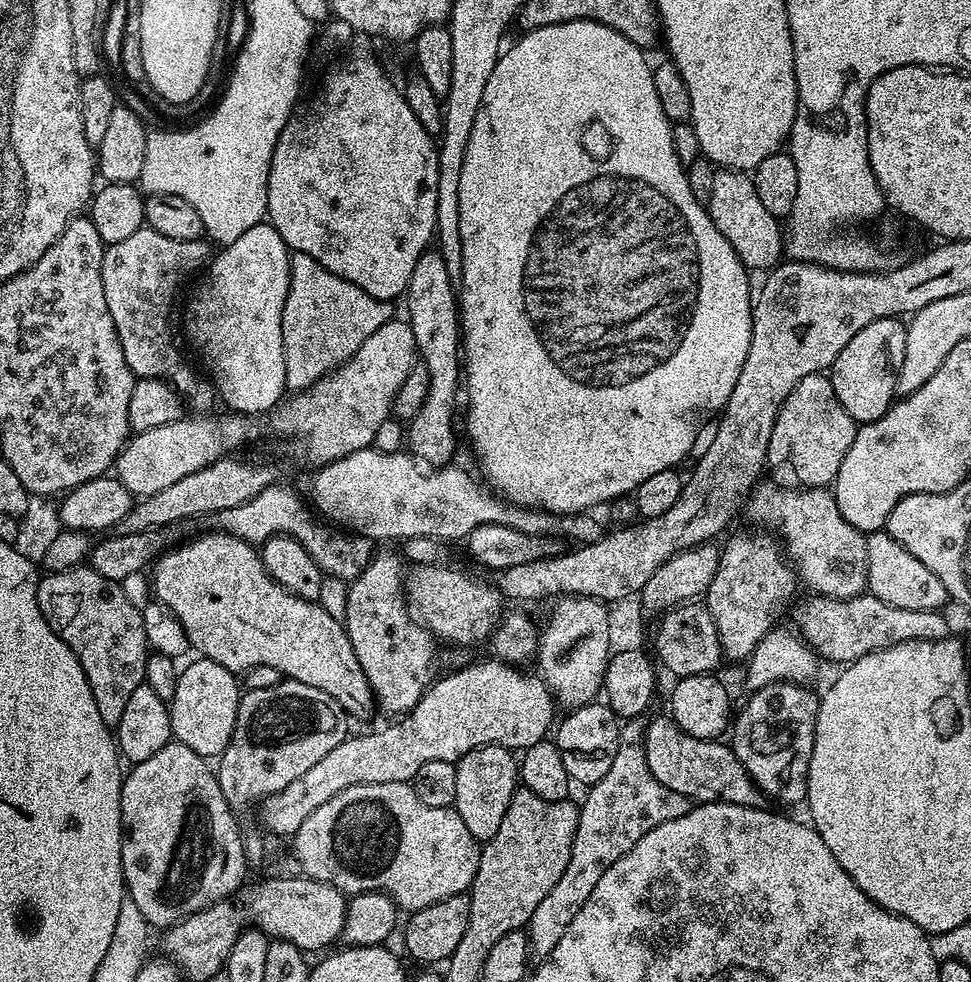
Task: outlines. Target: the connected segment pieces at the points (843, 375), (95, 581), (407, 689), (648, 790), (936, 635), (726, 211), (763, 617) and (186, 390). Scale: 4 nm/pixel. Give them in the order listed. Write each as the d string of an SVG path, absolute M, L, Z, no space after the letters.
M889 318L870 322L870 326L862 326L862 330L858 330L858 334L846 342L846 350L842 350L842 354L838 354L832 363L830 379L834 394L838 394L838 402L846 406L846 414L850 414L857 425L869 424L882 418L882 414L886 414L886 410L897 399L896 379L906 354L908 333L907 327L900 323L899 319Z
M91 566L47 573L38 586L38 606L46 622L59 634L62 642L66 642L70 650L74 650L86 674L86 682L90 682L94 702L98 702L98 714L102 714L102 722L110 726L116 725L122 718L130 694L134 694L139 684L145 683L144 668L150 655L141 609L132 605L131 598L122 588L119 583L107 580Z
M377 551L356 580L348 584L346 612L342 619L344 628L348 631L350 646L354 646L354 654L370 682L379 711L381 708L384 712L396 712L395 714L411 712L433 683L432 671L436 668L437 641L423 624L414 619L405 592L406 572L404 576L403 562L392 552Z
M632 718L621 727L618 754L614 754L610 770L606 770L604 777L587 789L588 797L580 808L580 821L574 834L574 846L570 850L570 862L566 862L562 878L558 878L558 883L550 889L546 898L542 898L538 910L534 910L528 920L528 946L537 961L544 960L550 950L558 946L570 922L574 922L574 914L582 910L586 898L590 898L594 886L598 886L598 878L602 878L602 874L610 870L610 866L614 866L614 862L618 862L626 850L634 850L642 834L654 830L654 826L662 822L682 818L682 814L694 807L693 801L662 786L662 782L650 774L643 746L645 725L640 723L639 719Z
M815 594L807 598L809 600L796 612L800 623L798 631L821 661L833 660L839 666L847 666L866 654L902 642L943 640L949 635L941 611L901 610L899 606L886 606L886 602L870 594L852 596L848 600Z
M721 168L713 176L714 186L711 187L707 209L714 226L722 230L722 238L726 238L730 246L734 246L745 268L771 270L776 267L786 252L786 236L782 231L781 221L774 214L770 214L766 206L762 206L758 190L754 190L751 175L748 172L738 172L735 168Z
M756 530L753 536L732 536L729 538L728 545L723 545L718 570L706 593L706 603L714 618L714 626L718 626L718 638L727 659L744 662L751 657L758 642L762 642L765 634L777 627L779 620L776 619L783 614L784 606L795 594L796 584L798 588L796 569L786 559L775 535Z
M147 226L134 230L130 238L123 242L114 242L104 249L102 258L102 290L106 290L106 306L110 310L110 318L114 318L114 330L118 334L118 342L122 342L122 354L126 354L126 366L130 366L132 375L141 380L162 380L172 385L180 393L183 403L193 408L193 413L204 414L217 406L218 397L211 379L199 380L196 372L180 357L176 349L176 340L172 337L172 307L176 304L176 295L180 287L199 270L209 263L209 241L179 240L166 238L166 234L158 234L158 230Z

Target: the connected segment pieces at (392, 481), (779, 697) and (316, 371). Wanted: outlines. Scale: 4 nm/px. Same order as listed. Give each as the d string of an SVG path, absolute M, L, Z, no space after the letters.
M374 447L363 448L354 454L344 456L332 463L321 465L312 482L312 496L315 509L325 519L337 527L346 529L355 535L364 536L373 542L380 540L411 540L414 537L430 536L444 542L456 538L467 539L468 535L484 524L498 524L512 527L520 532L532 535L552 535L563 539L576 540L578 544L593 544L603 538L606 526L591 513L573 513L571 516L558 516L555 513L545 513L541 509L520 508L503 501L493 493L486 491L464 470L455 465L432 467L428 460L415 455L399 453L382 453Z
M779 682L777 684L767 684L765 688L757 688L751 693L752 697L744 704L744 709L735 713L734 719L730 724L730 747L736 753L736 757L742 762L742 766L748 771L748 777L760 787L760 791L765 797L781 800L784 804L796 804L805 799L808 795L808 767L810 766L810 754L814 750L814 730L816 729L816 709L818 707L817 693L811 692L811 687L803 684L789 684L787 682Z
M292 252L290 259L290 286L286 294L286 306L282 310L282 346L286 358L287 387L293 393L303 392L305 388L311 388L321 380L323 376L329 376L335 368L341 368L347 360L382 326L387 320L393 319L393 305L386 300L379 300L366 290L354 286L346 278L326 270L310 254Z

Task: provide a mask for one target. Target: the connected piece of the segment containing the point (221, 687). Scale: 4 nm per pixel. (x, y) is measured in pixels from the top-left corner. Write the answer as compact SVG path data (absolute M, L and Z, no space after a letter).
M196 658L193 664L183 666L177 678L177 689L170 701L172 735L175 743L190 746L194 754L205 758L218 758L226 750L234 734L238 706L242 695L237 677L218 662Z

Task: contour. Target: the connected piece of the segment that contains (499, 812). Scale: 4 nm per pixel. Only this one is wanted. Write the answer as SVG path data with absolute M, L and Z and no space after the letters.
M487 744L470 750L470 754L457 760L455 765L458 774L455 810L462 822L466 822L466 830L474 834L476 841L492 840L494 834L498 834L498 826L502 826L506 806L510 806L510 798L518 787L517 757L507 748Z

